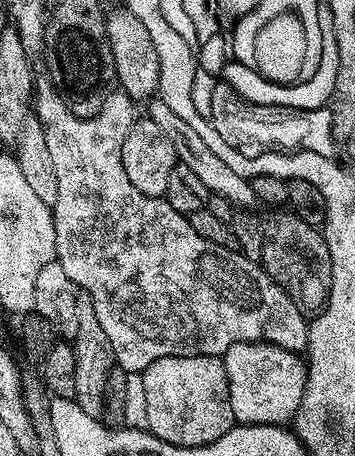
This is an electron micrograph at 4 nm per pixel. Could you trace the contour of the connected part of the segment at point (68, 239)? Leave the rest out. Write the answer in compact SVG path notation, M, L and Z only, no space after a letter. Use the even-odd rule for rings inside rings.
M47 77L37 78L34 83L34 117L42 125L42 133L46 133L46 146L50 148L50 158L54 164L54 173L58 177L58 201L52 206L54 221L54 241L56 242L55 262L66 269L70 281L74 281L77 289L90 293L90 301L94 301L94 313L98 313L98 322L106 337L110 337L112 358L115 366L129 373L142 373L154 361L162 357L182 357L183 355L219 355L230 349L235 343L273 343L287 351L303 352L308 345L309 320L285 291L265 273L260 263L250 261L238 249L214 245L214 241L206 241L206 237L198 237L190 225L188 216L178 213L168 200L163 197L150 197L146 193L138 193L134 185L130 185L130 177L126 177L126 169L122 169L122 141L126 141L126 133L130 133L136 124L137 104L125 91L113 90L104 100L104 107L94 117L83 119L70 113L64 104L65 99L52 85Z

